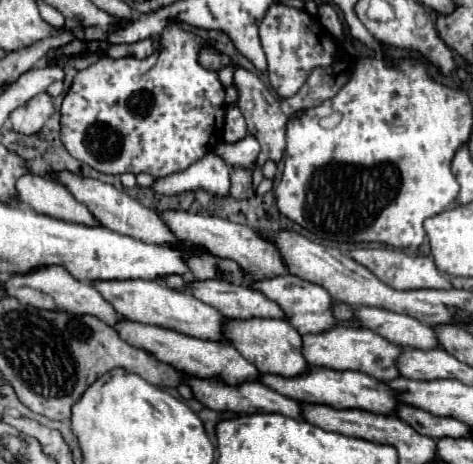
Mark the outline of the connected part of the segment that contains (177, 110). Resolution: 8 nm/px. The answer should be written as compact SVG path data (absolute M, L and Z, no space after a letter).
M170 21L164 27L160 45L160 53L152 63L150 59L136 57L100 57L96 63L76 73L60 109L60 137L74 159L108 175L144 171L158 179L188 169L210 151L214 137L216 143L222 139L226 115L224 87L220 85L216 71L208 71L198 63L202 39L184 31L180 23Z

